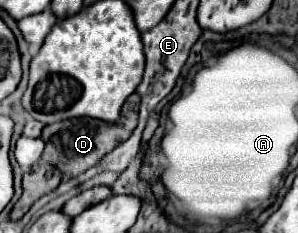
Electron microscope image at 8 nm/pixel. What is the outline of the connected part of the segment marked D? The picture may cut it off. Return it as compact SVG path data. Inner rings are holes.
M133 93L127 97L121 109L121 117L115 123L107 123L101 119L91 119L91 117L73 117L67 121L59 121L53 125L47 125L43 129L43 139L45 139L45 151L41 155L43 161L55 165L61 169L63 175L75 177L89 167L97 165L103 155L107 155L111 149L115 149L119 143L129 139L133 129L137 127L137 113L139 113L139 95Z

